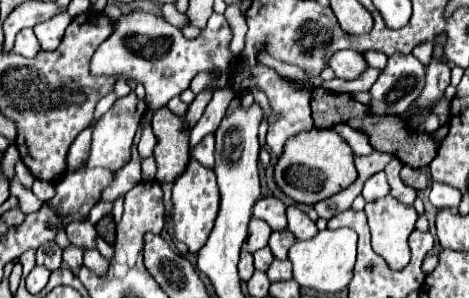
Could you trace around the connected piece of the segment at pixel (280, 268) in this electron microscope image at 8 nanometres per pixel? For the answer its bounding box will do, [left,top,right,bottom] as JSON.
[267,259,291,281]

